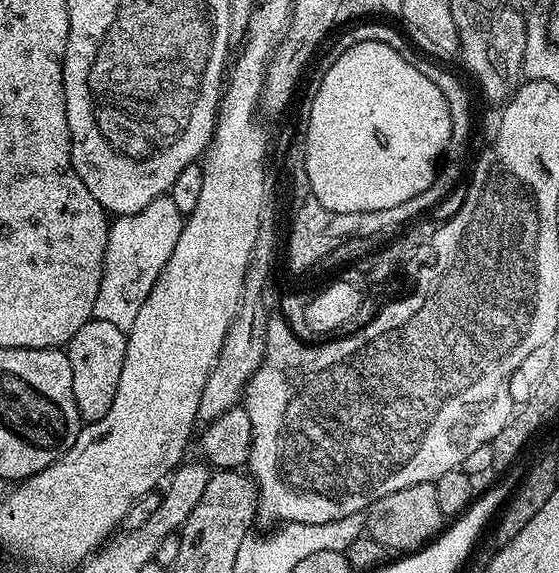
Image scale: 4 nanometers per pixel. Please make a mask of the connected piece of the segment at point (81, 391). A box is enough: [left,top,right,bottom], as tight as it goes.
[66,318,128,424]

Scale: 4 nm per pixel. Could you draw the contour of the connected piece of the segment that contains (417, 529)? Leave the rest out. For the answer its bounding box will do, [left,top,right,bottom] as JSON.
[366,484,446,554]

